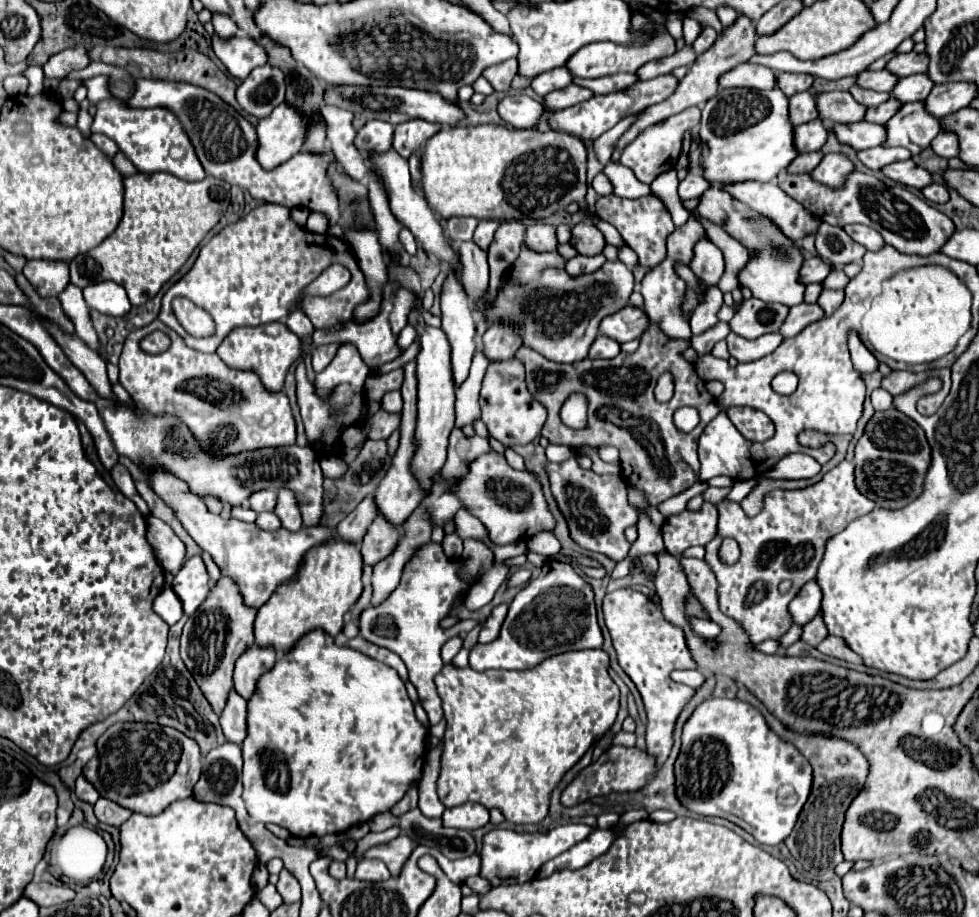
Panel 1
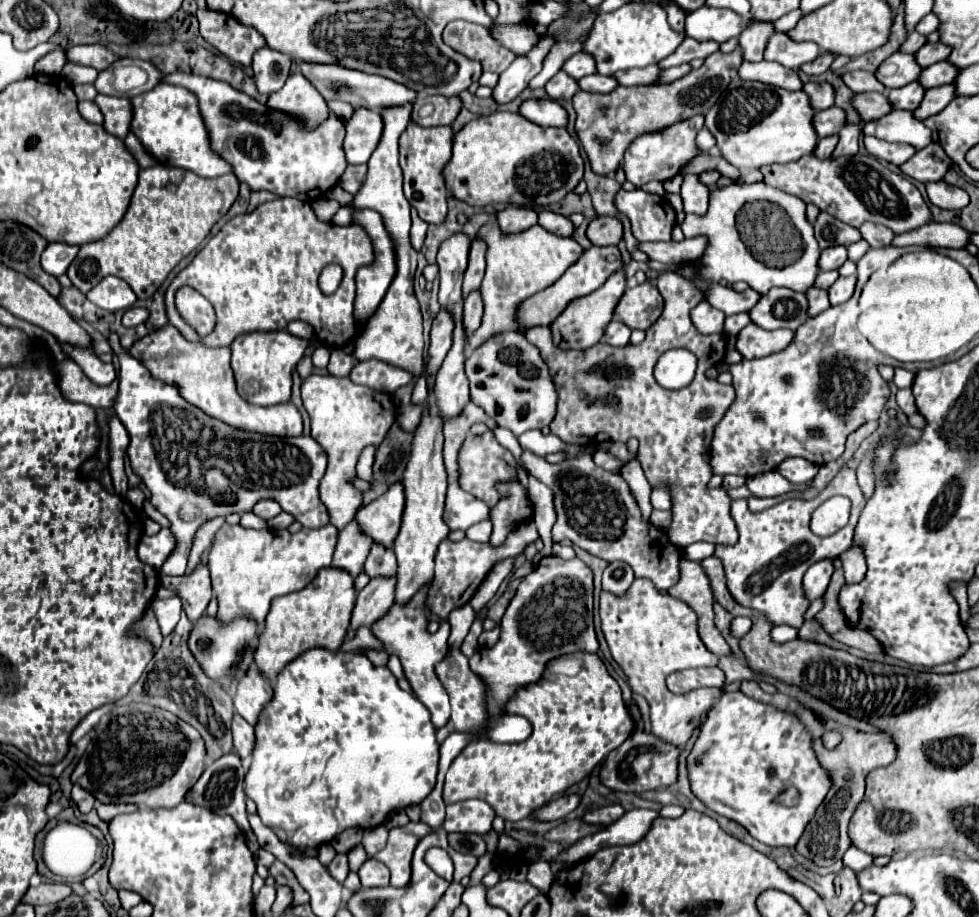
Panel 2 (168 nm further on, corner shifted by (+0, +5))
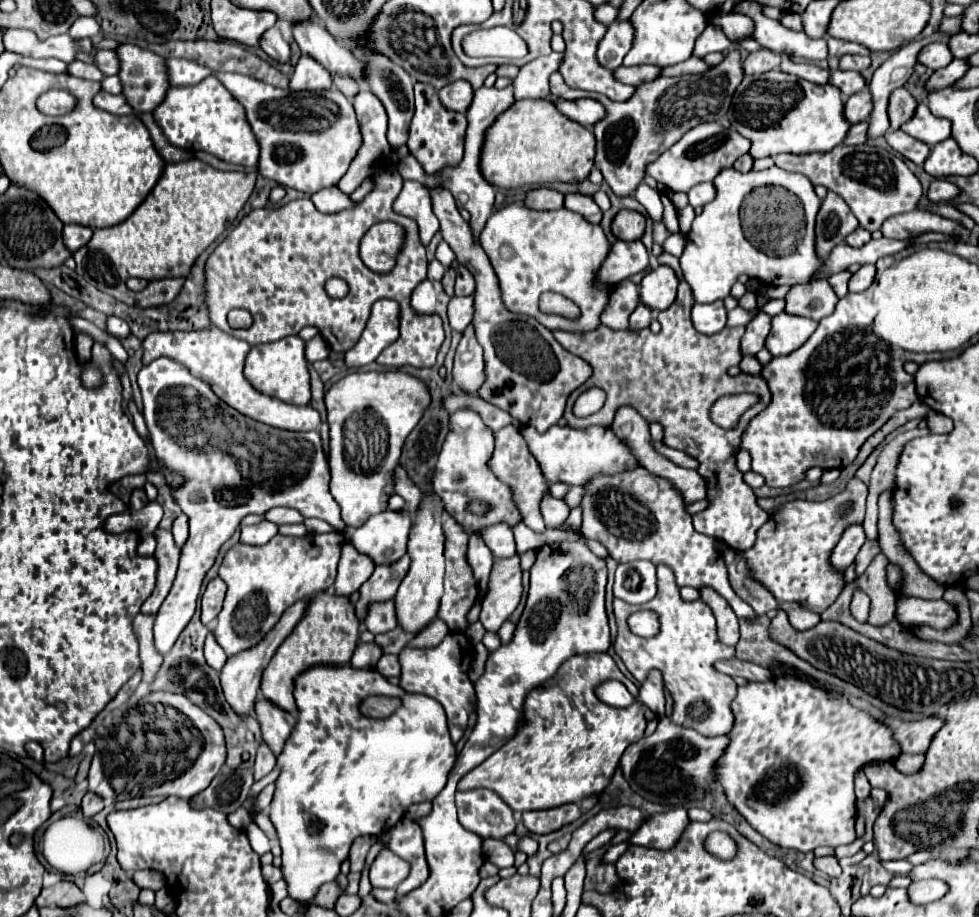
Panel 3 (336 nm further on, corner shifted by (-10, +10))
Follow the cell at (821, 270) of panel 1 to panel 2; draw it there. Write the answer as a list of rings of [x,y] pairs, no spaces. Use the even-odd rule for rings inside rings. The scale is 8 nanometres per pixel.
[[[830,246],[822,250],[820,256],[820,268],[822,270],[838,270],[848,258],[848,248],[846,246]]]

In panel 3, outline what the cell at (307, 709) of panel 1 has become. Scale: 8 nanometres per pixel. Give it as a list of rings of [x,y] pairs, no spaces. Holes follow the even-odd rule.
[[[314,665],[294,679],[294,699],[298,709],[296,725],[286,739],[282,753],[276,757],[280,775],[274,781],[276,791],[268,817],[278,831],[282,873],[288,883],[288,893],[298,901],[310,901],[322,883],[336,879],[340,863],[348,857],[356,837],[390,831],[412,803],[432,801],[436,793],[444,789],[448,773],[456,761],[456,749],[448,735],[442,705],[430,697],[392,685],[376,669]],[[372,695],[398,697],[402,705],[390,717],[366,717],[360,713],[360,703]]]

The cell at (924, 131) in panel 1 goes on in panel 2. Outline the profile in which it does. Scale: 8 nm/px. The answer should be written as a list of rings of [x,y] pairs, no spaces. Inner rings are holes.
[[[944,84],[944,86],[936,86],[936,88],[926,90],[924,100],[922,100],[922,104],[916,108],[914,116],[920,118],[920,120],[924,120],[924,118],[928,118],[928,116],[938,114],[940,110],[944,110],[944,108],[952,102],[954,94],[956,94],[956,86],[952,86],[952,84]]]

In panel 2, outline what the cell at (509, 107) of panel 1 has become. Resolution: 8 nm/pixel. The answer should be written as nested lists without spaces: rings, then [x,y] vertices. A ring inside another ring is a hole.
[[[526,100],[520,106],[520,114],[540,126],[566,128],[568,124],[568,112],[556,100]]]

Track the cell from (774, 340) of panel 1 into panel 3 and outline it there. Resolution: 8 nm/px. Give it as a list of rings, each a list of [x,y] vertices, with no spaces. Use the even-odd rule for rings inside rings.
[[[780,313],[772,317],[772,329],[766,337],[766,349],[772,355],[786,355],[806,343],[816,325],[816,321],[810,321],[806,317],[790,317],[786,313]]]

